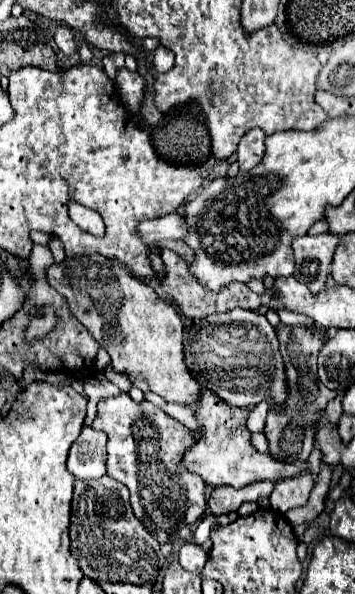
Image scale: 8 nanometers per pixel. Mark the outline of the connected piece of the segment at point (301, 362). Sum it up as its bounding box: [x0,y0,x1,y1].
[265,310,337,464]

